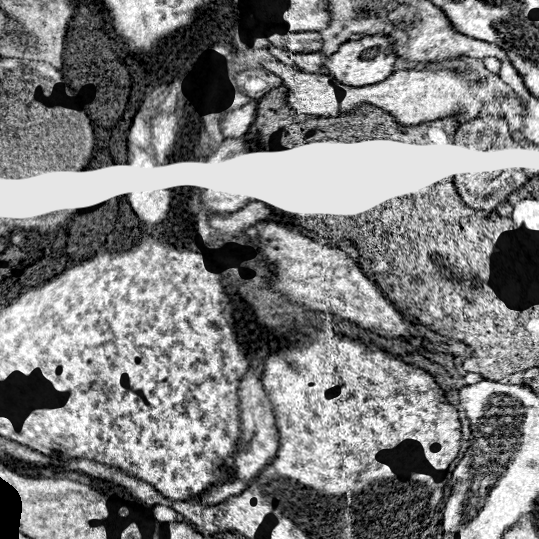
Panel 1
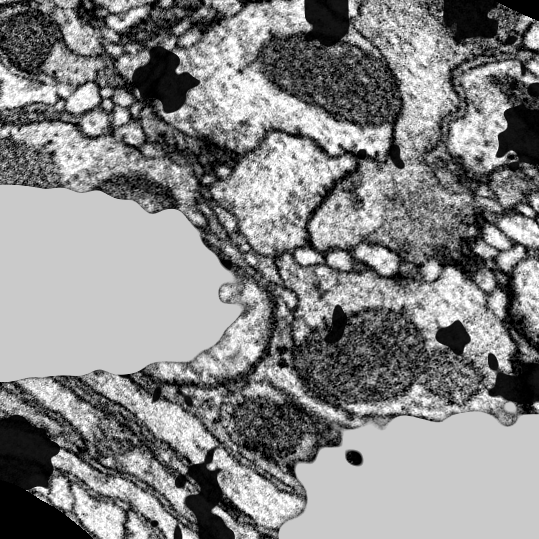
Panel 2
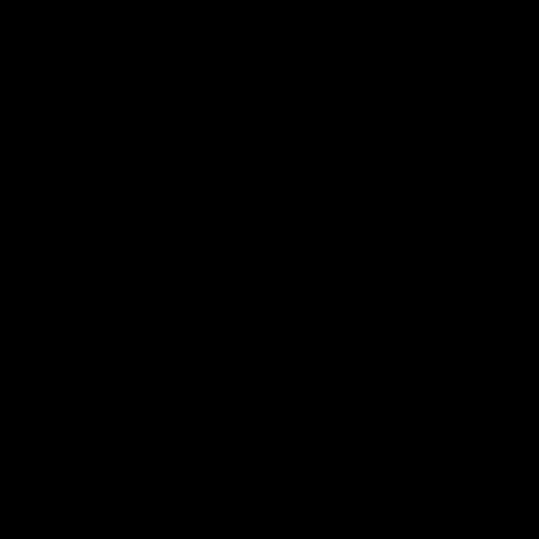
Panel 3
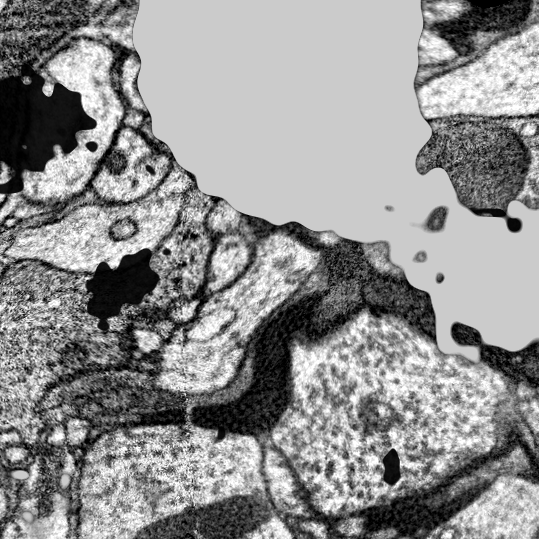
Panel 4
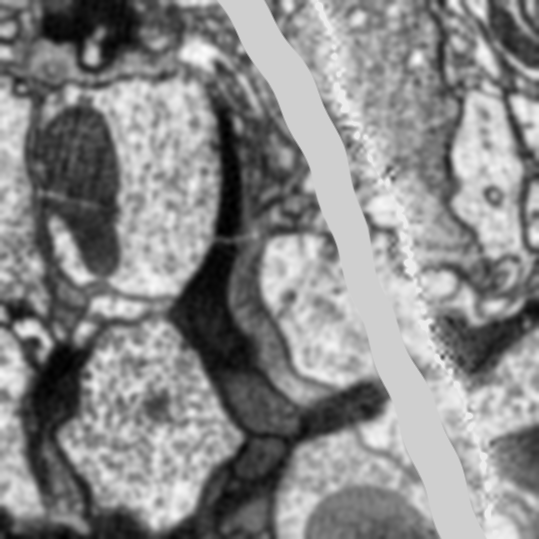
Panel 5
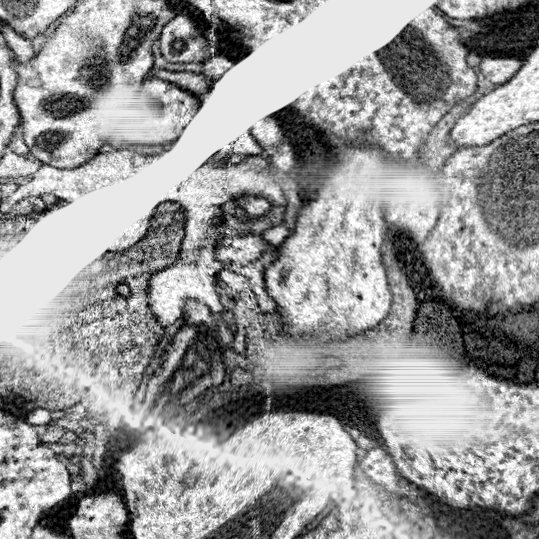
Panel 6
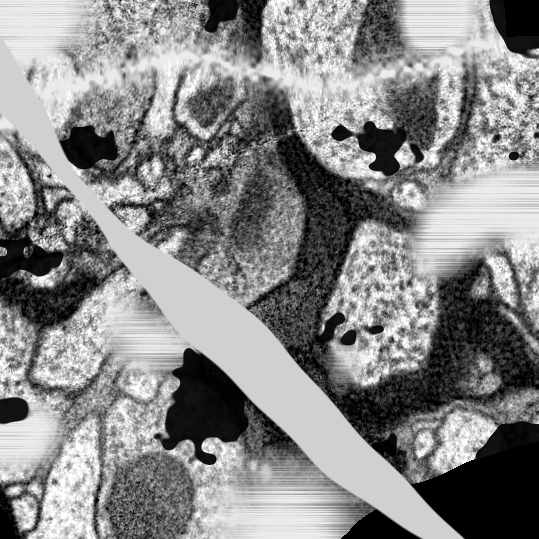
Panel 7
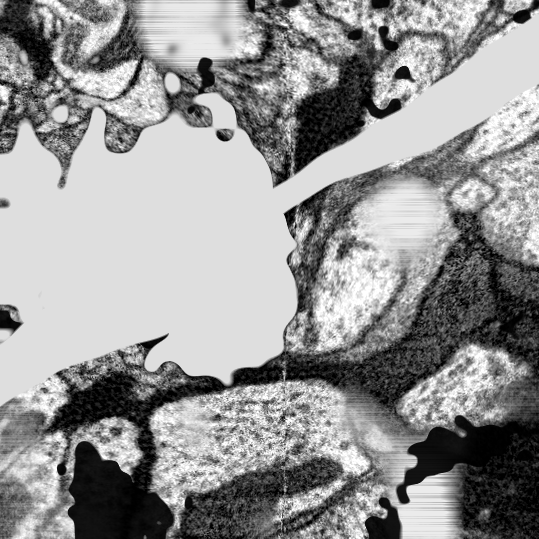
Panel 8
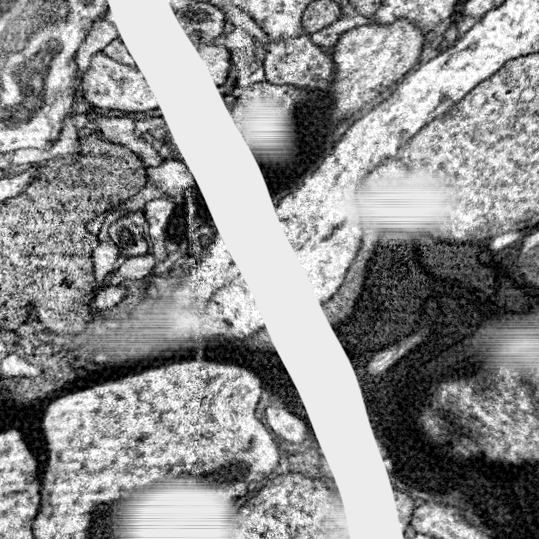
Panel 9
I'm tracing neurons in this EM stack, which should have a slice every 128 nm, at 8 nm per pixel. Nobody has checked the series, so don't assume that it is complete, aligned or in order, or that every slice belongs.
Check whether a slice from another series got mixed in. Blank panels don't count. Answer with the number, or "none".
2

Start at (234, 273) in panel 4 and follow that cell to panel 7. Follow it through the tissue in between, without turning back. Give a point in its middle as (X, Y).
(150, 168)

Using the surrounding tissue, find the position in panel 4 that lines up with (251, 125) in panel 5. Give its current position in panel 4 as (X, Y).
(76, 409)

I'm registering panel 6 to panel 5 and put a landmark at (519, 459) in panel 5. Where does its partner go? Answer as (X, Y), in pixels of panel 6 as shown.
(427, 104)

